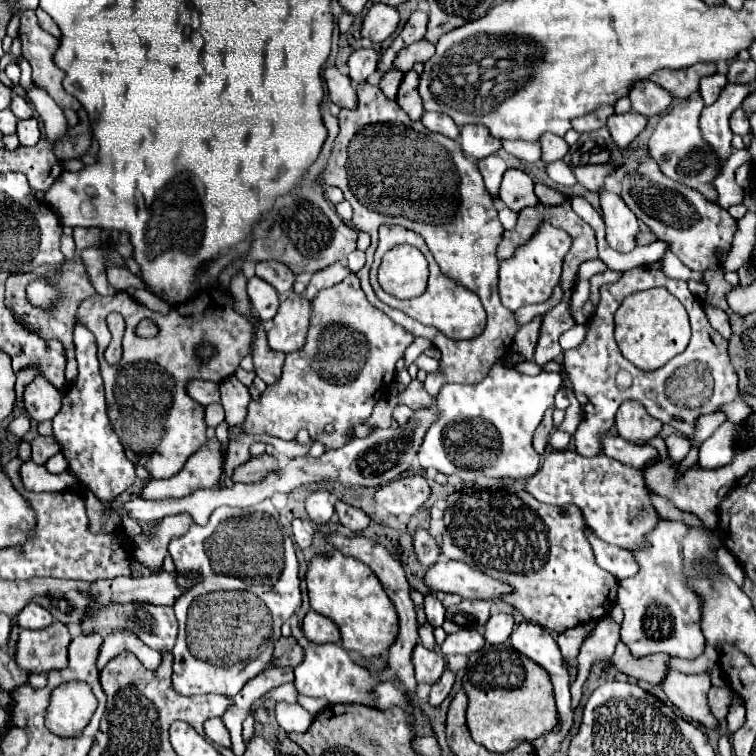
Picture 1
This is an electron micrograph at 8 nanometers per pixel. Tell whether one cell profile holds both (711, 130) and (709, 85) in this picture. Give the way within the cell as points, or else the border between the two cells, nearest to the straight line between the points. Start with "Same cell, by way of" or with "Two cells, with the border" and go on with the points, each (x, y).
Two cells, with the border (705, 107), (711, 106), (718, 100), (728, 82)

